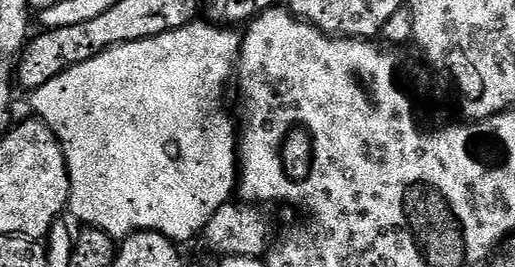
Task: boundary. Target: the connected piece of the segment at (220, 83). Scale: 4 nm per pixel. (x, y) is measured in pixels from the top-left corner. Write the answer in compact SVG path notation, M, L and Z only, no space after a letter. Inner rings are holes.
M195 23L187 29L177 29L152 39L144 39L127 45L117 45L104 51L60 75L48 79L44 87L29 94L30 105L34 108L33 116L49 127L57 137L66 156L66 166L70 176L69 216L83 221L83 226L99 229L115 239L131 237L133 233L158 233L175 243L190 241L205 230L206 224L214 218L216 211L227 204L236 193L238 172L238 143L236 125L230 122L226 114L226 84L236 73L238 53L242 50L242 37L234 34L230 27L219 27L214 23Z

